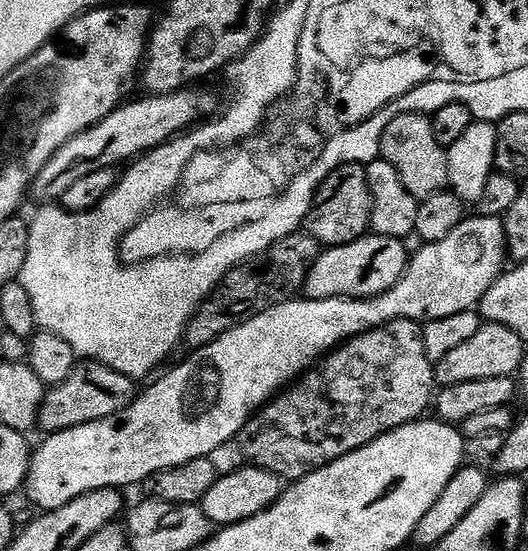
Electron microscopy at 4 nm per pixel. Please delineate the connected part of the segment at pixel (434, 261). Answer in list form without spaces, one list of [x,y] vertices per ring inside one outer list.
[[[472,214],[461,222],[458,230],[454,230],[448,237],[442,238],[442,242],[426,244],[416,256],[411,257],[408,262],[408,269],[402,274],[400,281],[389,292],[383,292],[381,296],[371,296],[368,300],[348,300],[346,298],[309,300],[307,298],[297,298],[295,300],[288,300],[285,304],[274,306],[270,310],[266,310],[262,314],[250,318],[242,326],[238,326],[234,330],[222,334],[222,338],[210,342],[210,346],[195,349],[191,354],[188,354],[188,357],[177,368],[170,369],[161,380],[153,379],[151,381],[153,384],[145,392],[143,389],[137,395],[136,400],[130,406],[126,406],[126,410],[122,410],[110,418],[102,418],[98,422],[86,422],[82,426],[74,426],[70,430],[62,430],[61,432],[45,435],[43,437],[44,441],[37,448],[35,445],[32,452],[32,460],[28,464],[28,476],[24,479],[23,491],[25,493],[28,492],[29,502],[34,507],[40,508],[36,510],[39,510],[41,513],[53,512],[62,506],[66,506],[66,502],[74,502],[74,498],[89,496],[94,490],[102,490],[103,488],[128,490],[131,484],[140,484],[143,480],[144,483],[151,481],[152,476],[162,470],[170,470],[174,466],[182,466],[186,462],[197,460],[203,456],[208,457],[218,446],[222,446],[222,442],[230,442],[237,439],[240,431],[246,426],[246,422],[250,417],[256,415],[273,396],[283,392],[289,384],[299,380],[313,364],[327,356],[332,349],[340,347],[345,340],[353,340],[354,337],[361,336],[364,332],[369,332],[371,328],[389,324],[392,320],[427,322],[437,320],[438,318],[450,318],[450,314],[462,314],[463,312],[473,311],[486,294],[486,290],[490,290],[490,286],[494,286],[494,282],[500,277],[501,272],[505,271],[506,263],[504,264],[504,260],[507,261],[508,259],[508,243],[506,242],[506,230],[504,229],[503,219],[499,216],[478,216]]]

